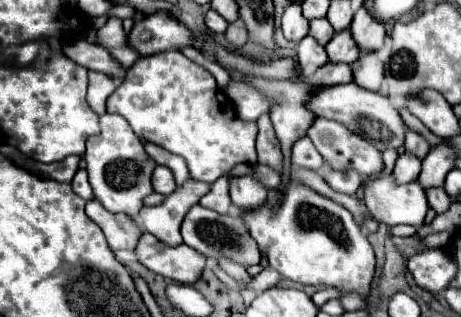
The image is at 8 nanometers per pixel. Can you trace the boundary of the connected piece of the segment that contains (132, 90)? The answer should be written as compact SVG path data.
M181 51L139 57L107 99L107 111L127 119L143 141L151 141L187 161L189 175L213 183L237 163L257 163L257 125L237 117L231 99L217 89L209 71L189 61Z

